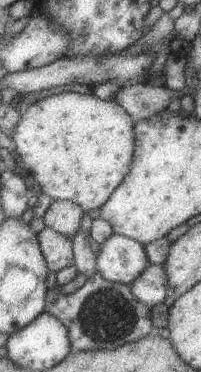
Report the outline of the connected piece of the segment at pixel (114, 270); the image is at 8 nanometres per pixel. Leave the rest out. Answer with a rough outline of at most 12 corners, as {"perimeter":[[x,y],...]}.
{"perimeter":[[111,233],[96,272],[128,285],[147,266],[143,245]]}

